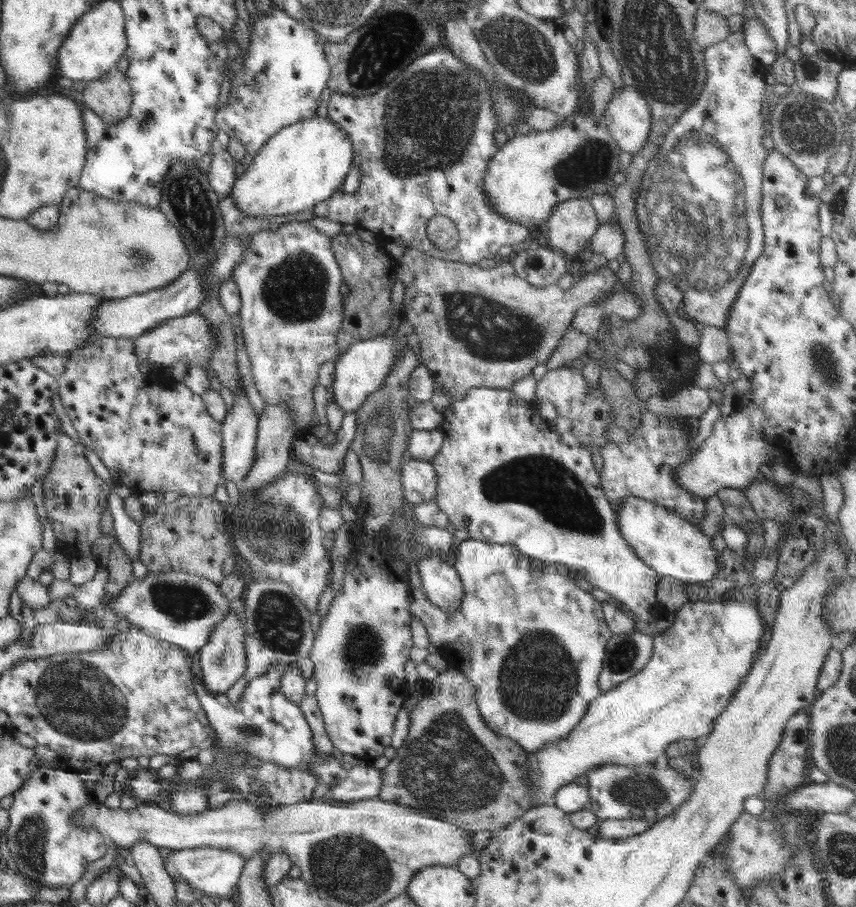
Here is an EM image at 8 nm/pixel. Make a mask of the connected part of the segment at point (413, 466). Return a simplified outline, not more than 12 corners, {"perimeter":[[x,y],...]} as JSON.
{"perimeter":[[410,459],[401,468],[405,501],[435,500],[431,461]]}

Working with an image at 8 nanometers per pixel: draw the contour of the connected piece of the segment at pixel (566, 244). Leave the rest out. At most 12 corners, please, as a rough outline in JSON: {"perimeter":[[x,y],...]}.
{"perimeter":[[588,199],[559,202],[548,241],[569,259],[601,225]]}

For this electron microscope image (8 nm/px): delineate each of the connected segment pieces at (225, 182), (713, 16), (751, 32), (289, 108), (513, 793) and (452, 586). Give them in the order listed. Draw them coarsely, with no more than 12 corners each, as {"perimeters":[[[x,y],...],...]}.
{"perimeters":[[[227,150],[213,153],[207,177],[220,197],[235,183],[235,161]],[[700,5],[694,33],[703,50],[730,34],[726,17]],[[746,19],[744,43],[770,68],[778,58],[775,41],[760,20]],[[250,4],[250,47],[227,59],[215,125],[255,156],[315,116],[327,43]],[[454,668],[410,712],[378,799],[462,830],[533,807],[527,751]],[[434,555],[415,563],[427,599],[453,613],[463,586]]]}

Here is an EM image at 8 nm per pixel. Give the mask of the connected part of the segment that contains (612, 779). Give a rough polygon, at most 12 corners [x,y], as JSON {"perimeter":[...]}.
{"perimeter":[[656,763],[585,772],[599,820],[656,823],[694,780]]}

